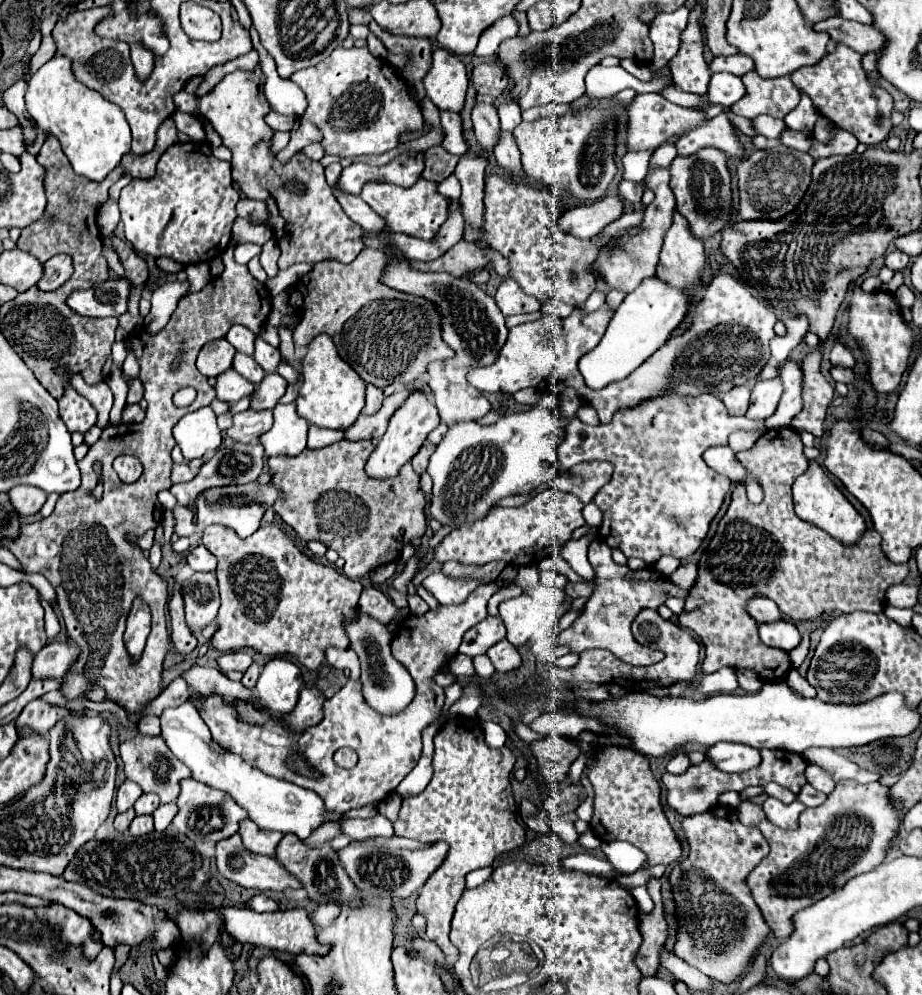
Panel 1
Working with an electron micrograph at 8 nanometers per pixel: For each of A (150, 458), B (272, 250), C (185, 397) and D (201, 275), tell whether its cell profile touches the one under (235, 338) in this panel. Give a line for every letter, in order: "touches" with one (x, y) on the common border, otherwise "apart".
A: touches (244, 326)
B: apart
C: apart
D: apart

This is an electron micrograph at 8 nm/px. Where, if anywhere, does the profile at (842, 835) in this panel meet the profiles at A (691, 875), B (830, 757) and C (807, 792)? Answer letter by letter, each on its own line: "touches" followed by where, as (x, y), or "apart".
A: touches (755, 866)
B: touches (856, 781)
C: touches (818, 803)

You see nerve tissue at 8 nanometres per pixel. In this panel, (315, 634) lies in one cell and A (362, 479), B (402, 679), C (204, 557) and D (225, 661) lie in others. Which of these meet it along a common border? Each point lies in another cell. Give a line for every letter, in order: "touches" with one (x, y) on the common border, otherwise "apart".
A: touches (350, 578)
B: touches (346, 630)
C: touches (212, 554)
D: touches (232, 650)

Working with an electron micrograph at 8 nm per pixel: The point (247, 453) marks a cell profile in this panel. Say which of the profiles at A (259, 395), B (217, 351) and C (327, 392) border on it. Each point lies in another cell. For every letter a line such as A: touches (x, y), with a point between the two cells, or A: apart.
A: apart
B: apart
C: apart

